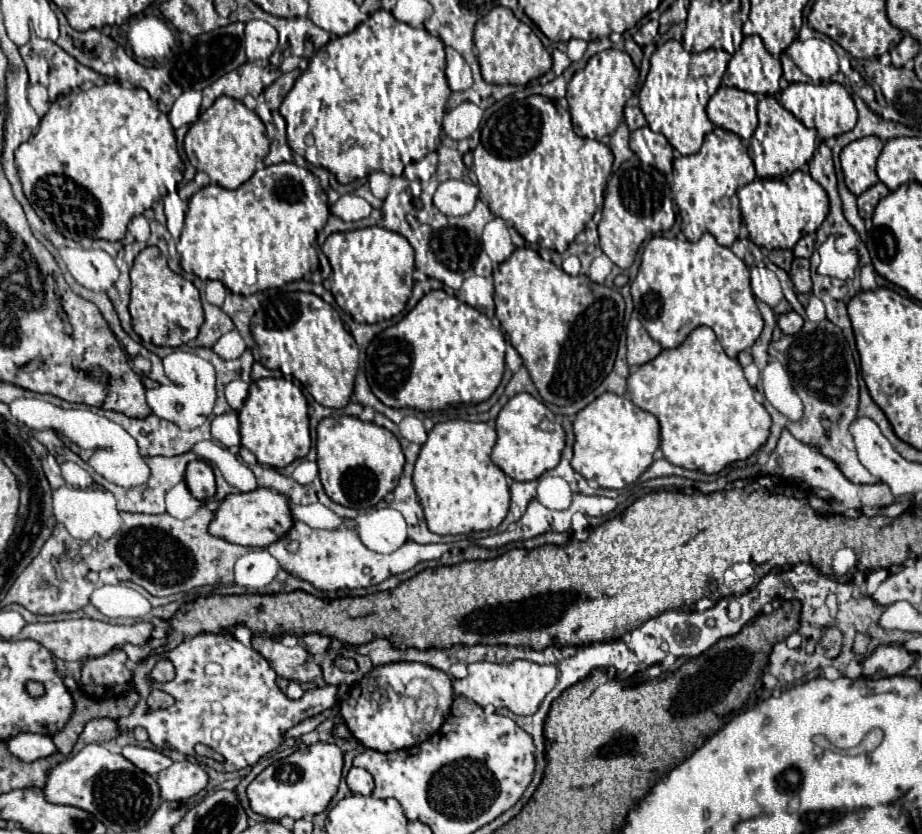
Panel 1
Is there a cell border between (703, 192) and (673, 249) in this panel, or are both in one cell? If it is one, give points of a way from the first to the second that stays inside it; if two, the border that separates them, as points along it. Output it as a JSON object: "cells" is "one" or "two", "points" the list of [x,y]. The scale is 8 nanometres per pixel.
{"cells":"two","points":[[687,240],[689,242],[696,242],[701,239],[703,234],[709,233],[717,239],[719,244],[730,247]]}

